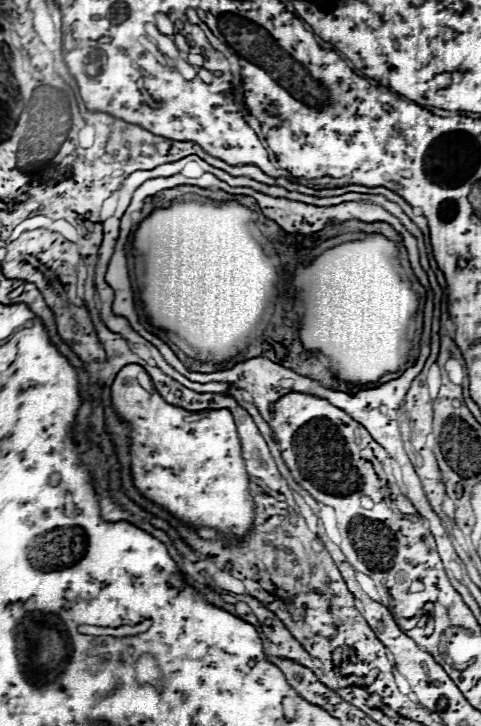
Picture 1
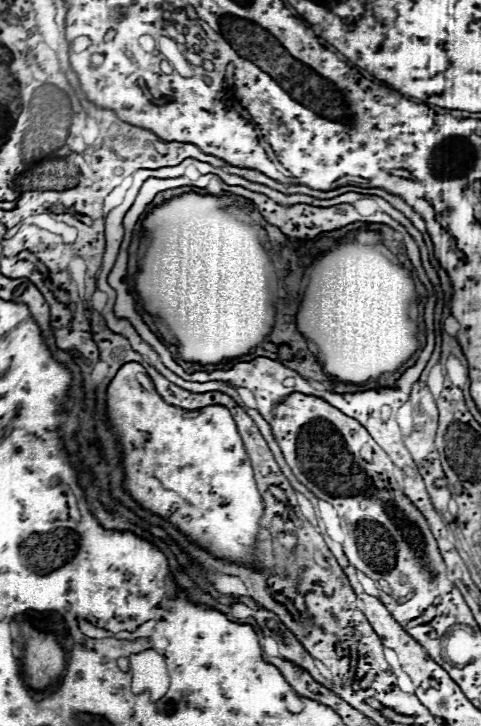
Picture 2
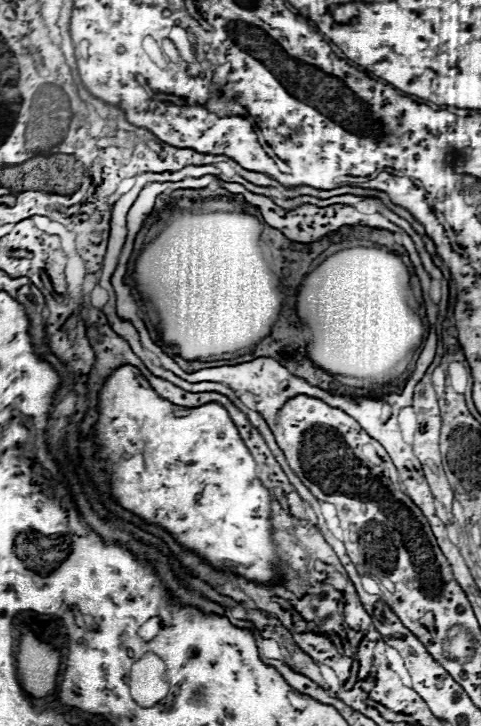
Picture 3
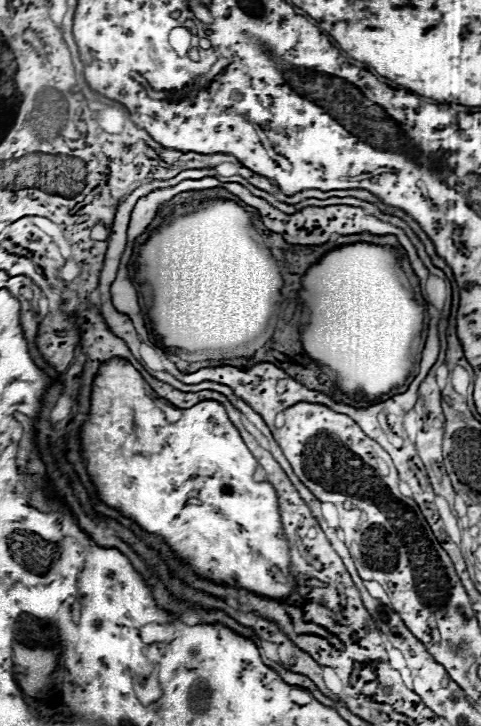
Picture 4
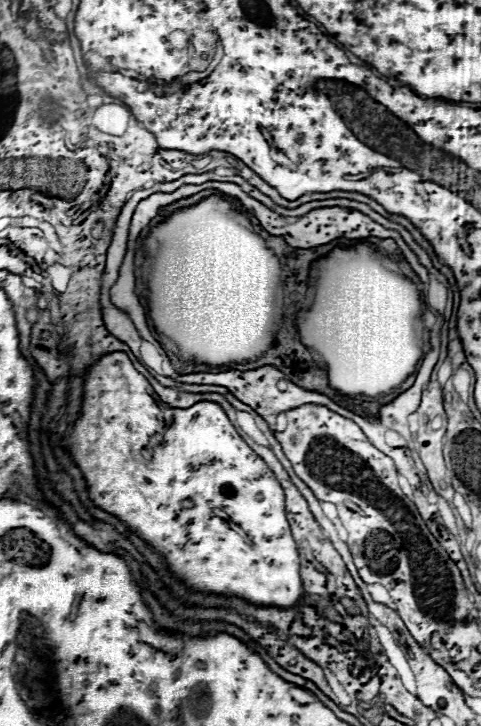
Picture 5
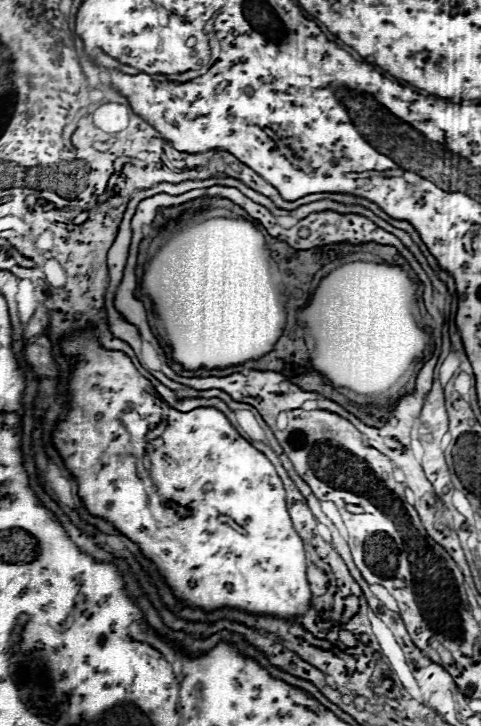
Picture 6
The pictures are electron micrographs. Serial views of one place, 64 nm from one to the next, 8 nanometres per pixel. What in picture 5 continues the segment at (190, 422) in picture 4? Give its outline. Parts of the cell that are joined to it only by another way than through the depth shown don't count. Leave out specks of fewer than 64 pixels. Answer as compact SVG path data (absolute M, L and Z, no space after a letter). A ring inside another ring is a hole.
M114 352L114 354L106 354L102 358L98 358L90 370L86 370L84 374L84 394L82 394L82 410L80 410L80 418L76 420L76 424L72 426L72 430L68 432L68 436L62 440L64 450L72 456L74 464L80 468L84 480L86 480L86 490L88 496L92 500L92 504L112 516L116 516L120 522L124 522L134 534L138 534L152 550L156 550L168 564L170 572L190 590L194 592L202 592L202 594L224 594L230 598L242 598L250 604L256 606L274 606L274 608L292 608L296 606L298 600L302 600L304 596L304 586L302 586L302 578L300 578L300 554L296 548L296 540L290 532L290 524L286 520L286 510L284 510L284 490L280 486L280 482L276 480L274 472L266 466L266 462L240 438L240 434L236 432L236 428L232 426L232 422L228 420L228 416L224 414L224 410L214 404L214 402L198 402L192 408L180 410L180 408L170 408L166 402L162 402L158 398L158 394L152 390L150 382L132 366L130 358L122 352ZM164 410L172 412L172 420L166 422L164 418ZM156 432L162 432L160 442L152 442L152 436ZM218 512L224 512L234 524L238 524L244 534L238 534L236 530L230 528L230 522L220 518Z

